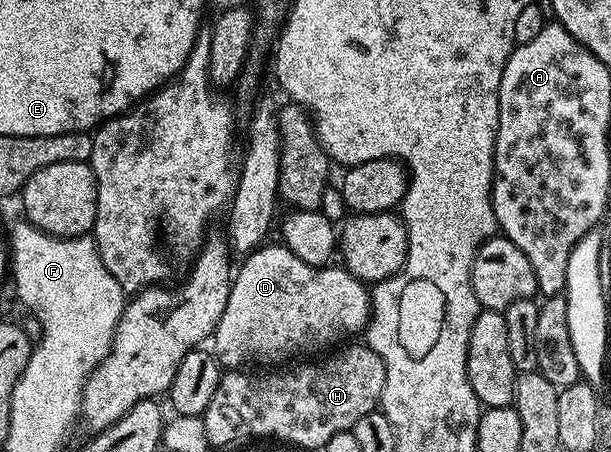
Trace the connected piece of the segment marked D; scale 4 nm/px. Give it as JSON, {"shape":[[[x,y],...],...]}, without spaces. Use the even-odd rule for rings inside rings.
{"shape":[[[264,244],[255,252],[246,254],[243,266],[240,269],[238,266],[234,274],[229,303],[225,303],[225,311],[213,334],[215,360],[224,370],[239,371],[251,367],[254,361],[268,361],[271,364],[268,366],[275,367],[278,361],[295,357],[298,353],[311,353],[314,349],[330,350],[340,344],[338,341],[342,337],[350,333],[362,334],[373,316],[373,297],[368,286],[356,279],[346,267],[331,269],[310,265],[297,259],[297,255],[293,255],[286,245],[271,244]]]}

